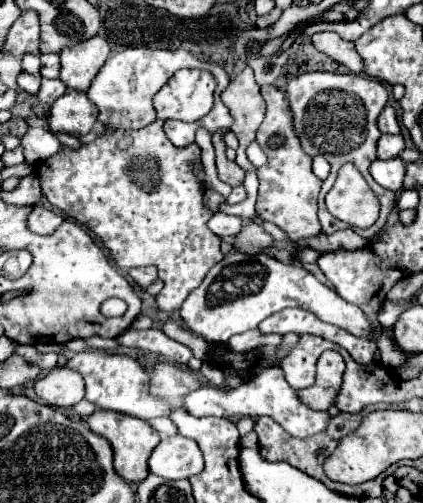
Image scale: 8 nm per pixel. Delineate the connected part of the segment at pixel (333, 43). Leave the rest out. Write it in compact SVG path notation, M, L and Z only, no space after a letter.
M318 32L312 36L312 44L316 46L316 50L324 52L326 56L330 56L334 62L346 66L350 72L364 72L364 62L362 58L356 54L354 44L352 42L344 42L338 34L332 32Z

